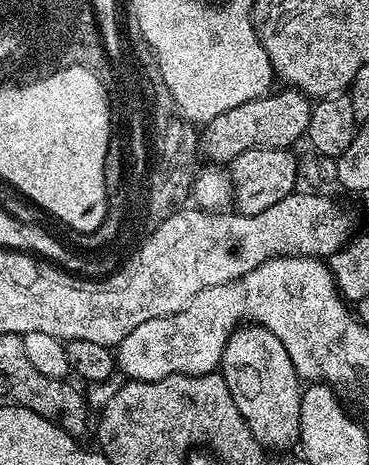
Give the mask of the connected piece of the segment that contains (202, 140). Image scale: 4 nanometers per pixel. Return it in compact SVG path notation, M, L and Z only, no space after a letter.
M292 89L274 90L260 99L252 99L243 105L235 105L235 109L227 109L227 113L219 113L219 117L204 124L199 135L199 147L210 164L228 165L239 153L256 147L292 148L306 138L313 112L310 96Z

